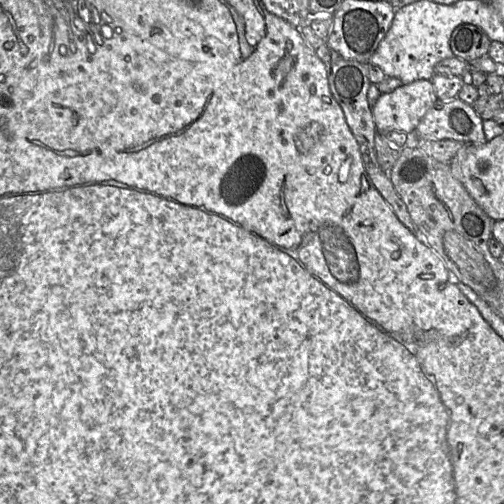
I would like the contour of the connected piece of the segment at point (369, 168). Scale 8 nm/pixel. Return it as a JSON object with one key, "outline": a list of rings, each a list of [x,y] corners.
{"outline":[[[309,22],[295,28],[297,28],[302,38],[314,50],[316,55],[325,65],[330,91],[344,112],[346,122],[359,145],[365,170],[372,183],[390,205],[400,222],[407,227],[417,237],[417,239],[425,243],[425,238],[422,233],[416,229],[408,212],[407,206],[398,195],[389,178],[389,175],[380,167],[376,157],[375,137],[377,129],[372,114],[372,107],[370,107],[367,100],[368,89],[371,85],[367,71],[367,63],[360,63],[355,60],[343,58],[328,45],[326,39],[321,39],[314,33],[309,25]]]}

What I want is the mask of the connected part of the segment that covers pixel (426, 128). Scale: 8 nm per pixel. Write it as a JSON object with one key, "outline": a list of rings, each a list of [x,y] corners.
{"outline":[[[459,98],[450,102],[438,99],[410,136],[433,140],[452,139],[465,144],[487,142],[483,119],[471,105]]]}

